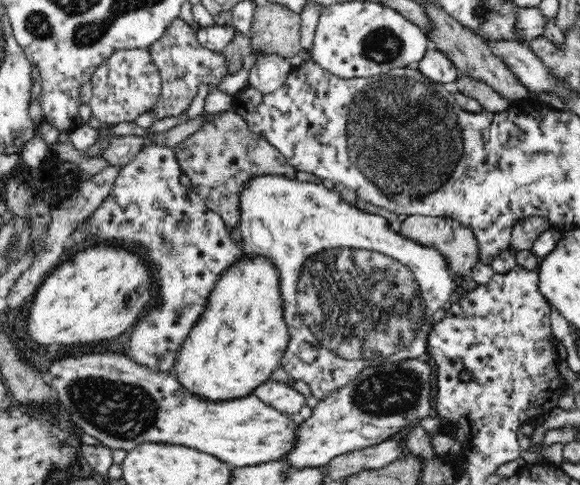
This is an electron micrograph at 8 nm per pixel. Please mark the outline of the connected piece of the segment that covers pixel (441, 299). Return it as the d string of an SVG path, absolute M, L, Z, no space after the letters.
M256 175L248 183L244 183L240 191L240 219L237 227L241 231L244 253L256 254L271 258L280 274L281 297L284 301L284 318L288 325L290 340L286 348L281 366L294 381L305 381L312 395L318 400L328 397L328 394L347 386L368 367L382 367L384 363L404 363L408 359L418 359L428 347L429 332L432 331L432 317L438 309L450 303L450 295L456 289L456 275L448 268L444 256L438 250L422 246L408 238L390 231L388 220L380 215L366 213L355 204L344 201L338 189L328 183L316 184L310 181L300 181L295 177L283 175Z

